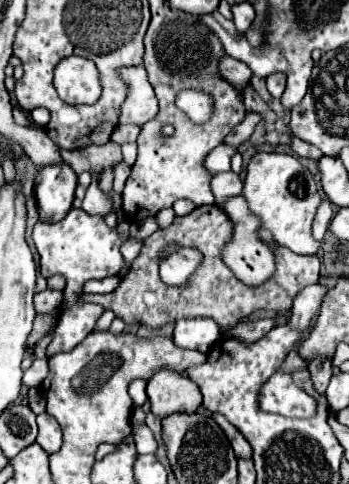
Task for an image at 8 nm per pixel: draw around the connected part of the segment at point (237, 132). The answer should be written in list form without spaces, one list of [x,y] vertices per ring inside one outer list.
[[[246,112],[244,120],[232,128],[232,132],[226,136],[224,142],[230,144],[230,146],[240,146],[242,142],[246,142],[246,140],[250,138],[250,134],[254,132],[254,128],[256,128],[256,124],[258,124],[260,120],[262,120],[260,114],[256,114],[256,112]]]

